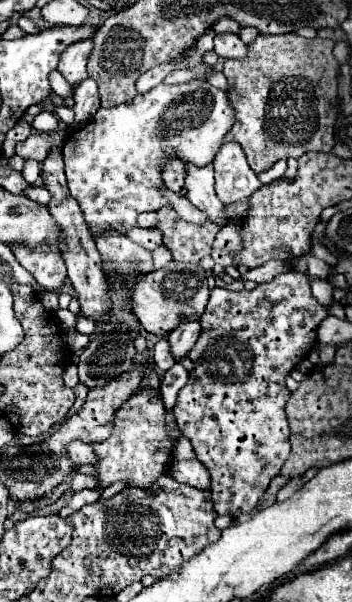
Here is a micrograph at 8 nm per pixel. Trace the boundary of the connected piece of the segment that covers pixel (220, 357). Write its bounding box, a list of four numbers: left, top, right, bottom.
[174,272,328,518]

